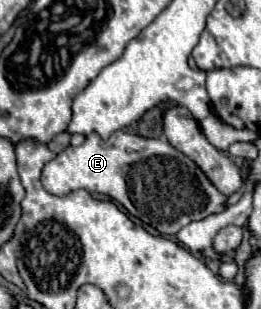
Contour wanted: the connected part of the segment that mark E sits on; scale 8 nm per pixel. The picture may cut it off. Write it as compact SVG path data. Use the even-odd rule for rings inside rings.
M123 130L115 132L109 140L89 134L81 146L65 148L55 160L45 164L41 182L55 196L65 196L79 188L105 194L163 236L175 236L189 222L203 220L227 208L227 196L213 186L189 156L173 148L167 140L141 138Z

